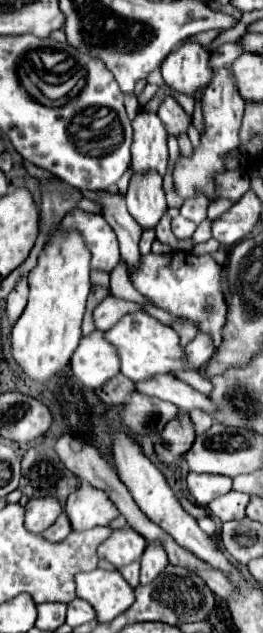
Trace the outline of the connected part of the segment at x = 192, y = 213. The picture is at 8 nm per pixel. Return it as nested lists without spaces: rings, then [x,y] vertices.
[[[199,196],[199,198],[195,198],[195,200],[185,200],[179,212],[181,212],[183,218],[187,218],[187,220],[191,220],[191,222],[195,222],[195,224],[201,224],[201,222],[205,220],[207,206],[209,206],[207,198],[205,198],[205,196]]]

